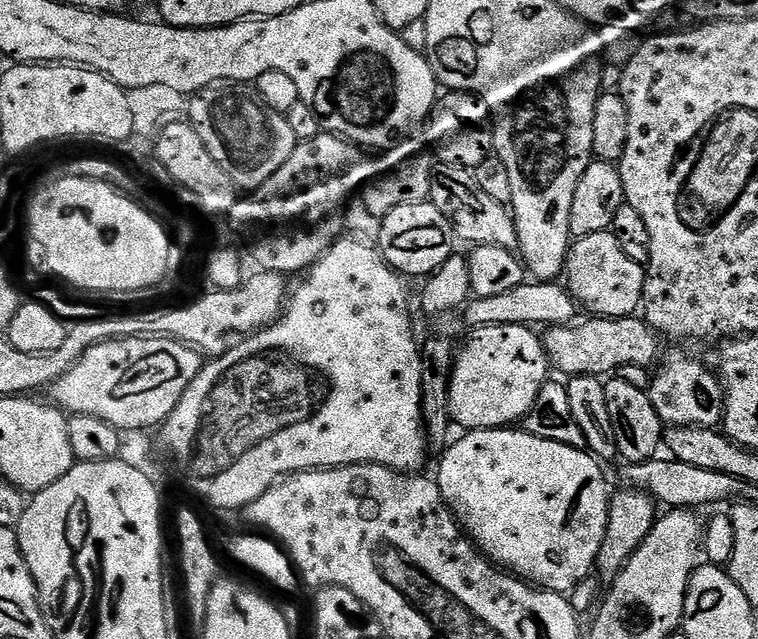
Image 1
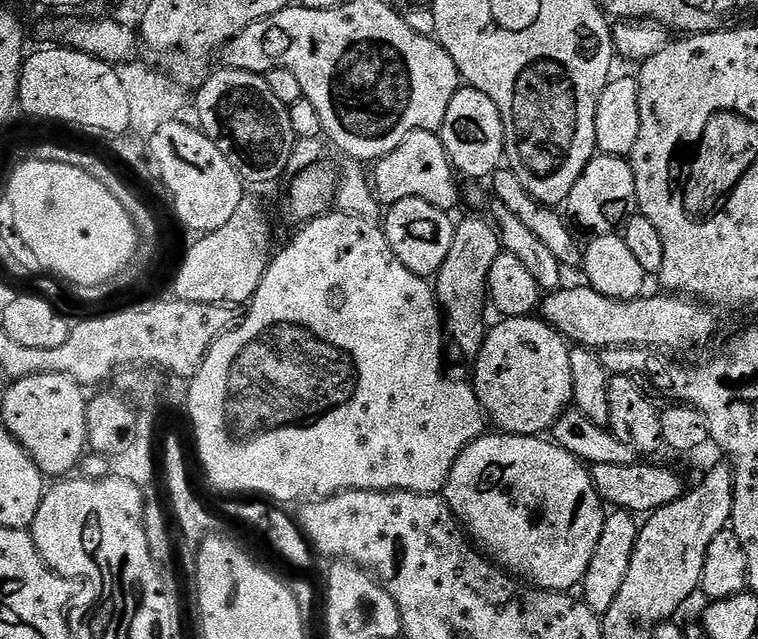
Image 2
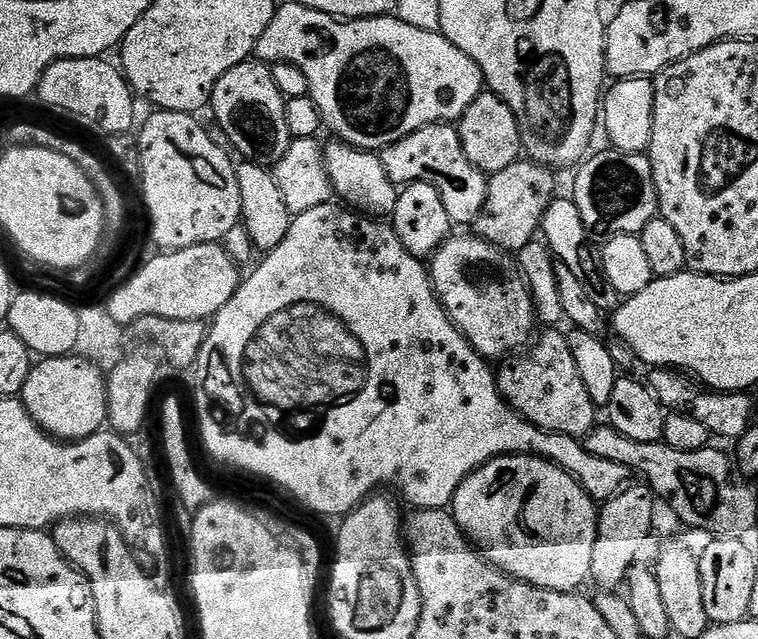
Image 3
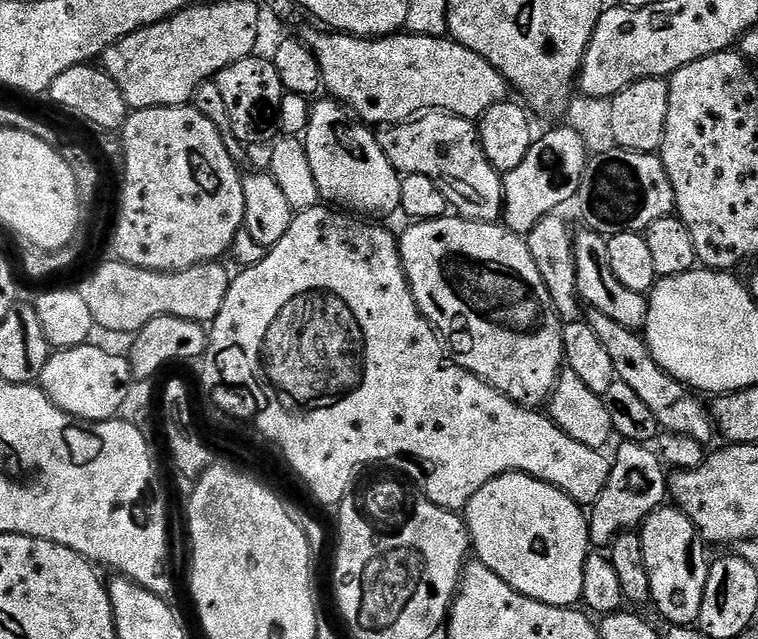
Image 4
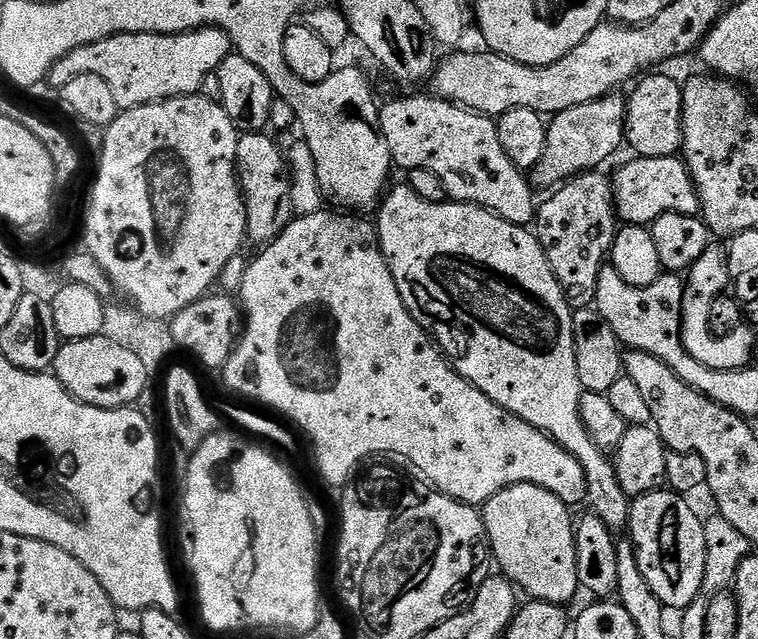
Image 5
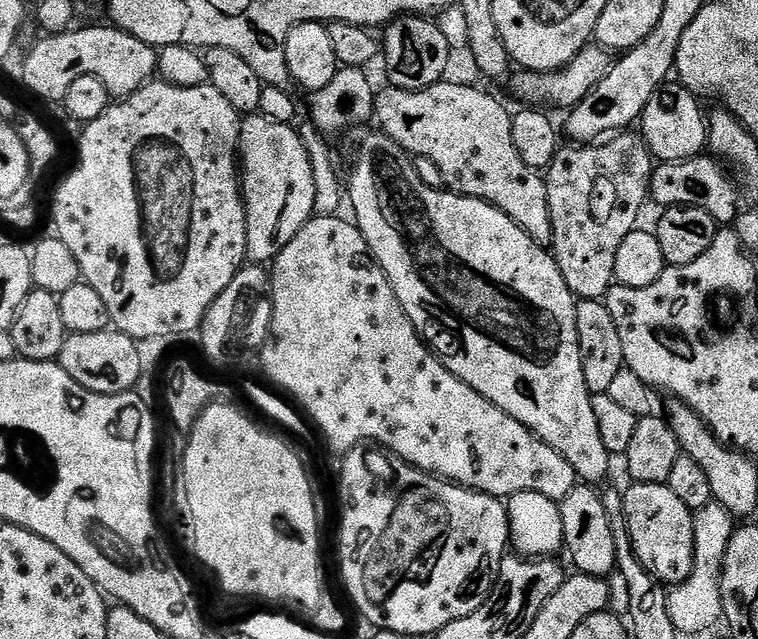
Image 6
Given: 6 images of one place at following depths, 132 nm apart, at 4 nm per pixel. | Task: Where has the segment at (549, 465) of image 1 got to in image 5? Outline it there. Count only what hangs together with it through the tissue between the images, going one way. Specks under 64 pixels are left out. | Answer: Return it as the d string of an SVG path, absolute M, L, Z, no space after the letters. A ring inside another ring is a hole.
M515 484L506 490L502 490L498 494L494 494L494 498L490 498L482 505L482 515L484 517L484 529L488 535L488 547L492 553L493 561L498 565L499 571L507 576L521 593L529 592L532 600L545 600L551 604L559 604L568 606L568 603L575 598L576 592L581 591L580 579L578 578L578 566L576 565L576 533L574 531L574 516L571 516L569 505L564 504L550 490L546 490L542 486L534 486L533 484Z

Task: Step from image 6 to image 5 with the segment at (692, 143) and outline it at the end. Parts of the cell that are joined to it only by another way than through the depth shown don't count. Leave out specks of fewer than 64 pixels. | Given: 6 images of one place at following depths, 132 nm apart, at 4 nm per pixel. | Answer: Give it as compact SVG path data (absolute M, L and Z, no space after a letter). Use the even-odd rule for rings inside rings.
M648 74L635 81L632 93L627 93L624 109L624 139L636 156L662 158L674 156L682 148L682 98L681 81L672 76Z

